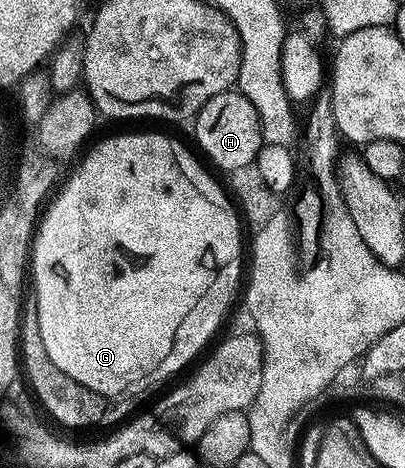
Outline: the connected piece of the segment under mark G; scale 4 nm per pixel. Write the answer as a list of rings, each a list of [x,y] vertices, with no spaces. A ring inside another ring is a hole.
[[[118,133],[115,137],[106,137],[87,151],[86,158],[78,165],[78,170],[67,179],[66,186],[51,203],[50,210],[46,209],[41,214],[40,224],[33,235],[32,295],[38,301],[38,322],[40,335],[44,339],[44,351],[48,351],[48,359],[52,359],[52,363],[56,363],[60,371],[70,375],[76,383],[91,388],[107,399],[117,398],[123,385],[129,384],[130,380],[137,380],[147,369],[154,368],[154,365],[162,360],[163,354],[166,354],[170,347],[171,334],[174,334],[175,326],[198,296],[201,296],[210,280],[213,280],[217,265],[225,264],[225,261],[233,257],[234,252],[243,248],[244,225],[240,220],[239,210],[214,209],[210,201],[202,201],[202,197],[222,197],[227,194],[227,190],[218,185],[217,179],[213,177],[215,174],[197,156],[195,157],[176,138],[169,137],[166,133]]]

